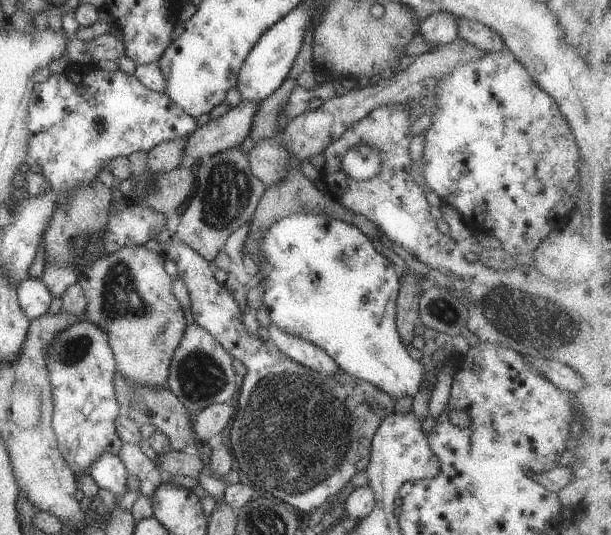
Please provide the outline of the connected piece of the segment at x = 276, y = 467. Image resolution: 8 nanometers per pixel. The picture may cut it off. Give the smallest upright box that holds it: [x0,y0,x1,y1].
[154,228,397,512]

